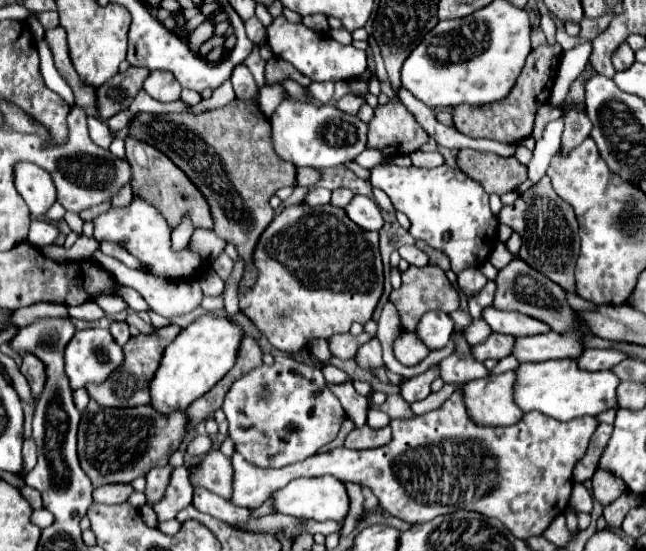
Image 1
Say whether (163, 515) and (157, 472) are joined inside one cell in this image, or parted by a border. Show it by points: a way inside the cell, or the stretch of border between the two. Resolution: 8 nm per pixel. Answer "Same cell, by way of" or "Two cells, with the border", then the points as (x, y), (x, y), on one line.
Two cells, with the border (152, 506), (154, 506), (156, 503), (158, 503), (158, 501), (161, 501), (163, 499), (173, 468)

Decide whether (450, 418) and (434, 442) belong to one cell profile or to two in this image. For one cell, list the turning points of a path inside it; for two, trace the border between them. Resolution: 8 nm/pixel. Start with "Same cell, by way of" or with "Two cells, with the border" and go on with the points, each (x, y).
Same cell, by way of (445, 431)

